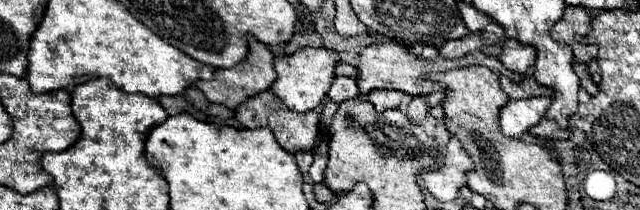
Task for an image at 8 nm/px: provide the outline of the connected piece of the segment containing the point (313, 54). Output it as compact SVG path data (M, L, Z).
M303 47L297 49L293 55L277 55L275 57L275 71L277 79L271 85L271 91L293 111L311 111L317 105L321 105L323 97L329 91L331 81L335 79L335 63L339 61L339 55L335 49L327 47Z

